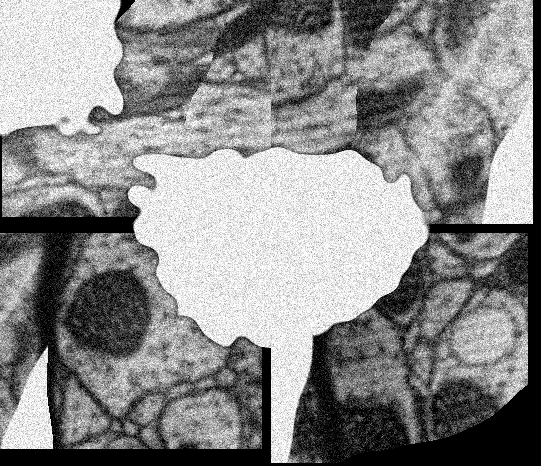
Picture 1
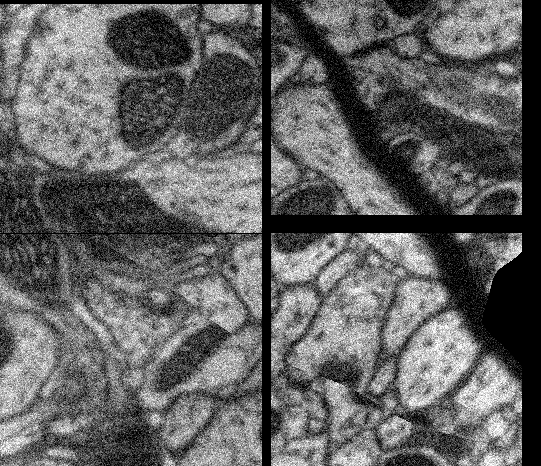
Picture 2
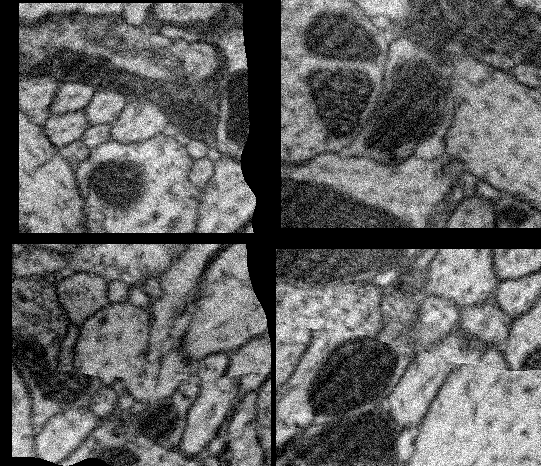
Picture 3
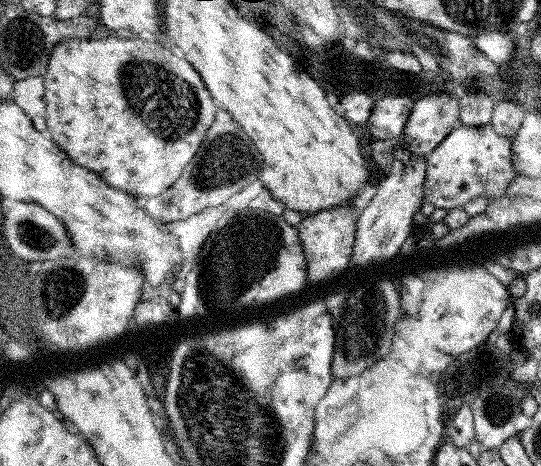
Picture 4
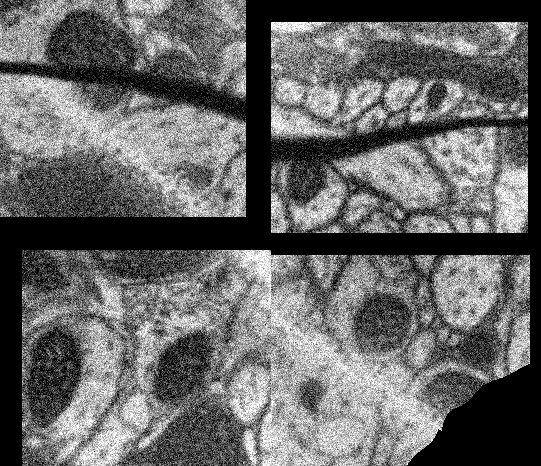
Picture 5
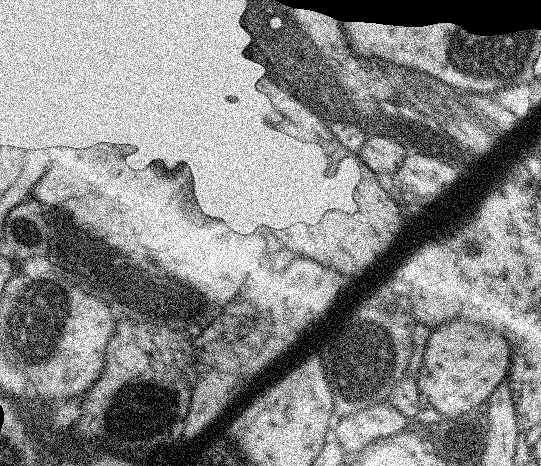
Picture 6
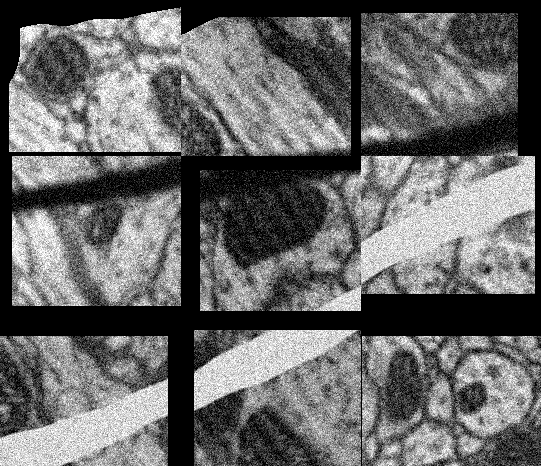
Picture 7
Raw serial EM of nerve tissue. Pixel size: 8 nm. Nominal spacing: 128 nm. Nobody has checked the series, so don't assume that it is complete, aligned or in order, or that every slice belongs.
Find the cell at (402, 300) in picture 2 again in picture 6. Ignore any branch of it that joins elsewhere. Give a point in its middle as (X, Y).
(434, 311)

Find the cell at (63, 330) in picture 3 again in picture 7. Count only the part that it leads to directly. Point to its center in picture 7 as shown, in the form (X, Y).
(397, 362)

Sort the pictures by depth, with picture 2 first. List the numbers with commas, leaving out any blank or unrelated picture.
2, 5, 3, 6, 1, 4, 7

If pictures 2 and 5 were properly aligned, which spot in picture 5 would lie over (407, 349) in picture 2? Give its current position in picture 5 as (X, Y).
(436, 287)

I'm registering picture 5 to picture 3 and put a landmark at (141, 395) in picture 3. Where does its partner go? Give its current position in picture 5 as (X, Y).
(463, 316)

